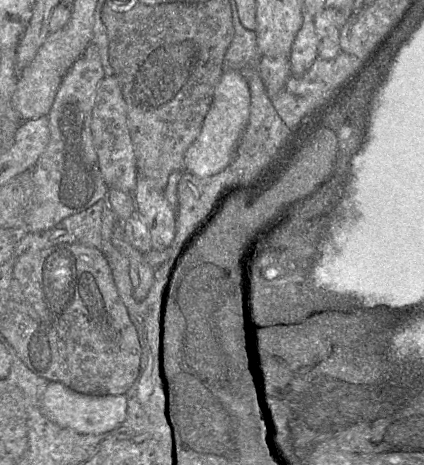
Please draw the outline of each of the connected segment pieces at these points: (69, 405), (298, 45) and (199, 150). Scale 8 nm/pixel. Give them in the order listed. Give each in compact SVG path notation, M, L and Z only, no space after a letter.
M49 382L41 400L42 412L63 428L81 434L107 433L121 424L127 413L127 399L123 395L92 396L75 392L59 382Z
M304 13L303 23L293 41L289 61L293 76L303 75L318 58L313 17Z
M224 70L214 92L201 131L184 156L185 171L198 177L216 175L233 160L237 144L247 126L250 114L250 90L238 70Z

